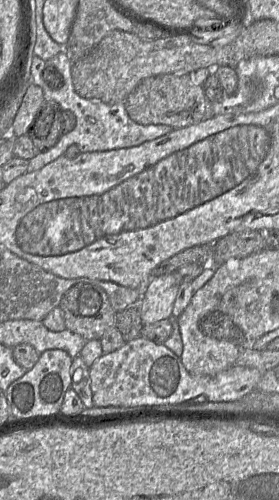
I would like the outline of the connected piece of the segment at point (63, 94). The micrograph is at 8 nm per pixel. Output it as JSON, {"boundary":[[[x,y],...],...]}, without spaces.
{"boundary":[[[62,50],[58,55],[43,60],[40,57],[33,56],[30,66],[31,81],[33,84],[39,86],[48,103],[54,105],[54,113],[58,109],[58,129],[60,131],[60,138],[58,142],[46,151],[39,152],[35,157],[29,160],[27,172],[34,172],[40,170],[45,165],[56,160],[65,154],[65,151],[71,145],[77,145],[81,152],[106,151],[120,148],[129,148],[138,146],[144,142],[154,140],[163,135],[170,133],[174,128],[165,124],[151,124],[141,125],[132,120],[124,106],[124,103],[108,104],[101,100],[92,100],[80,96],[74,89],[71,77],[72,59],[67,53]]]}

